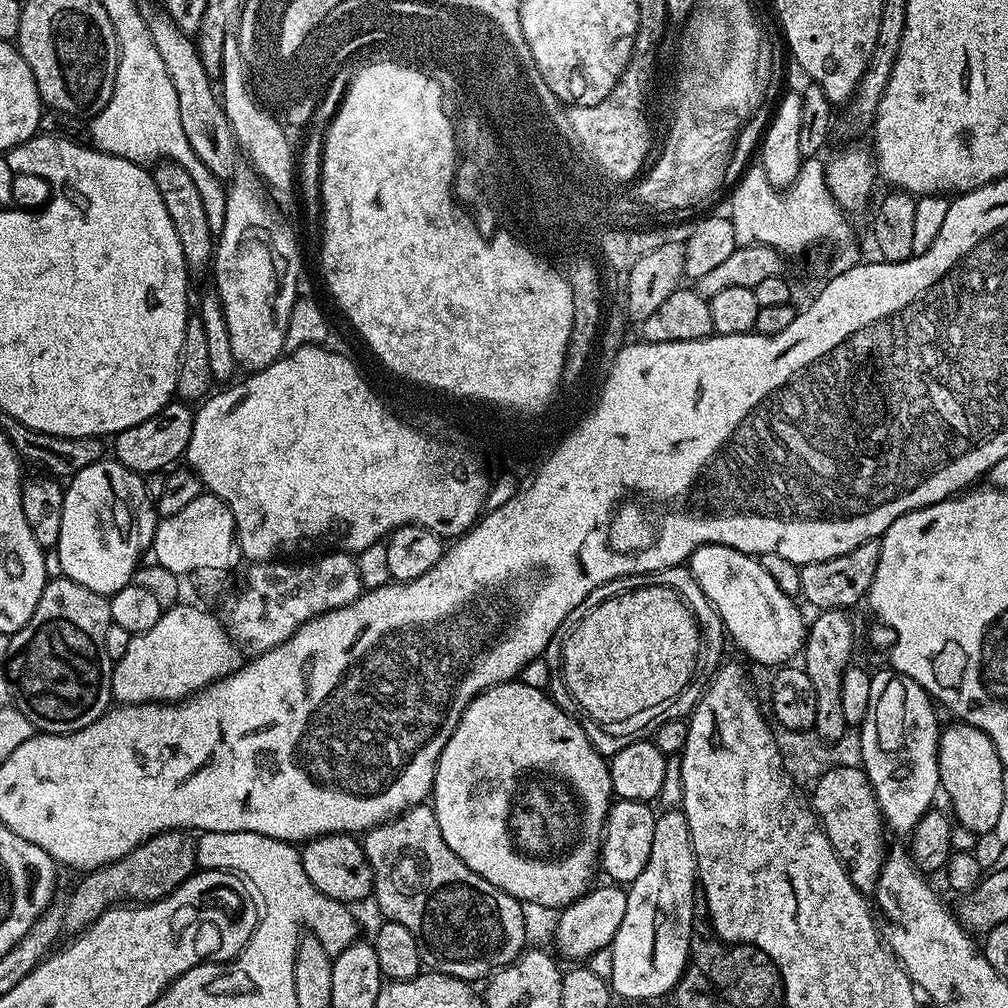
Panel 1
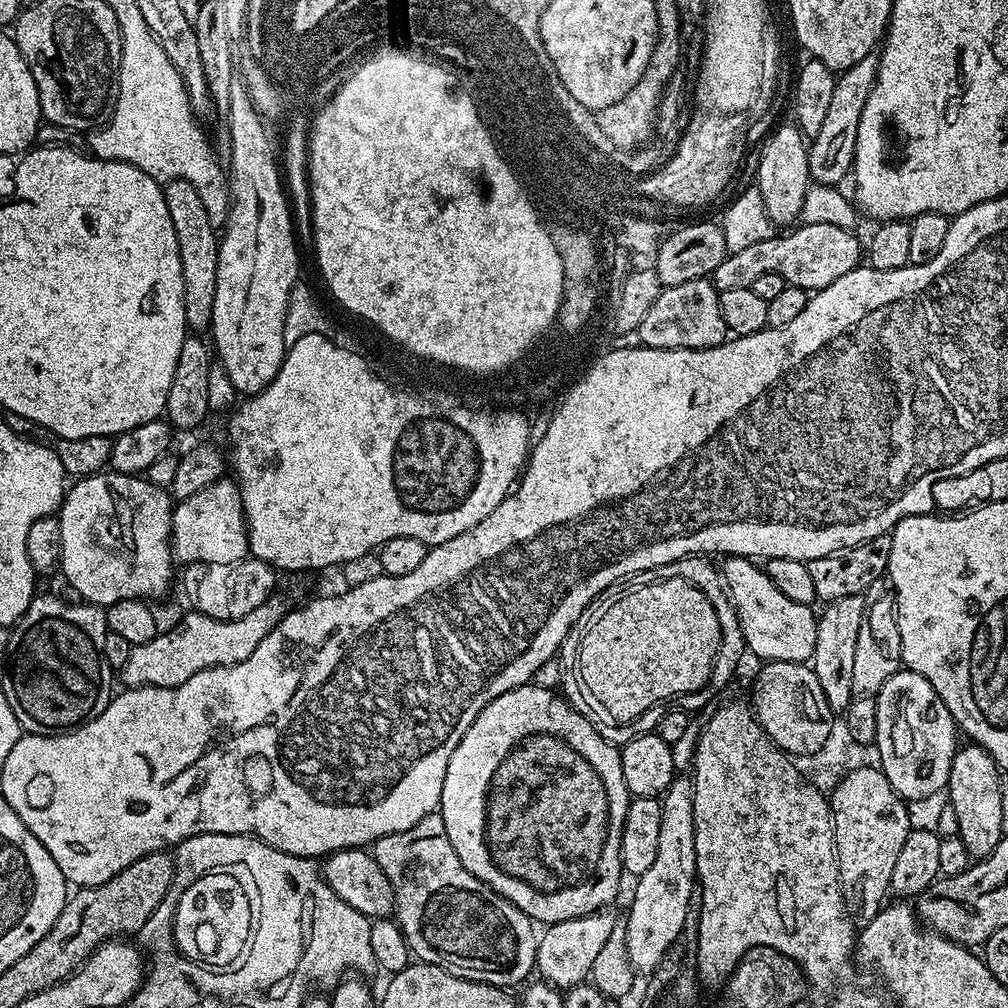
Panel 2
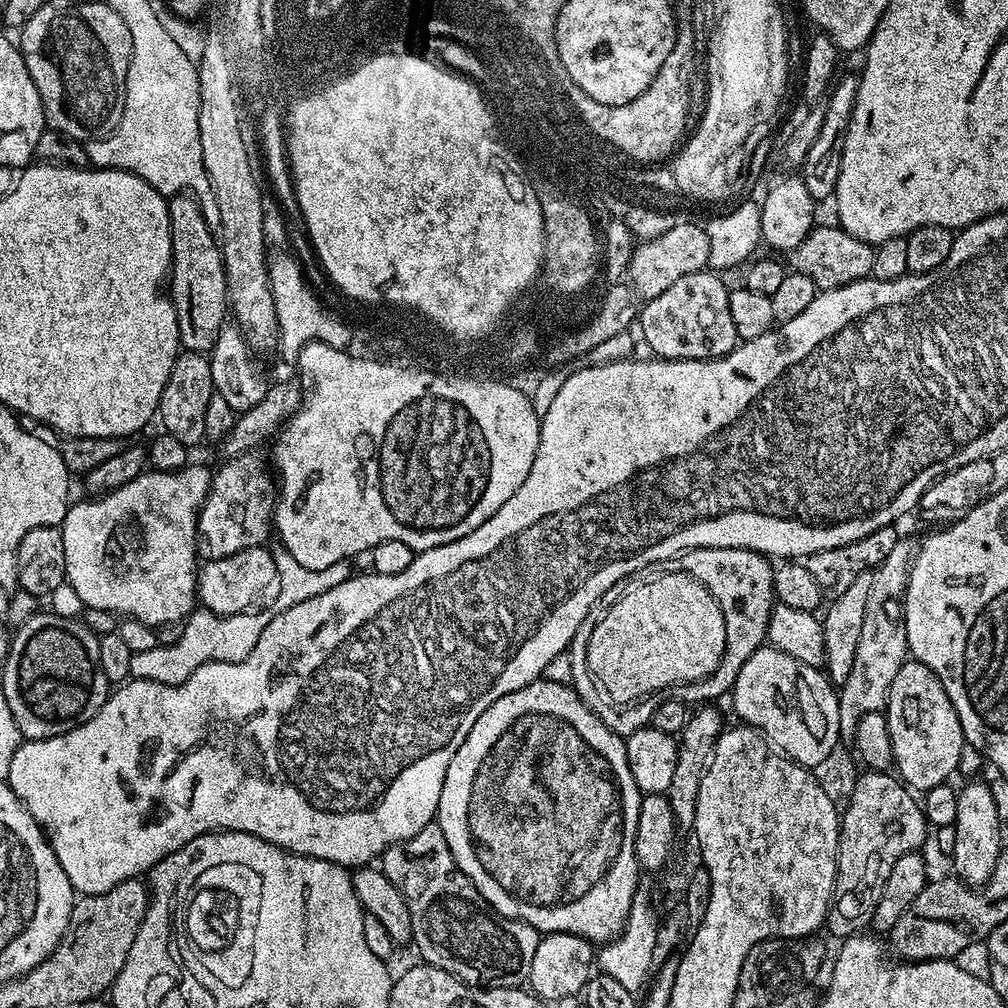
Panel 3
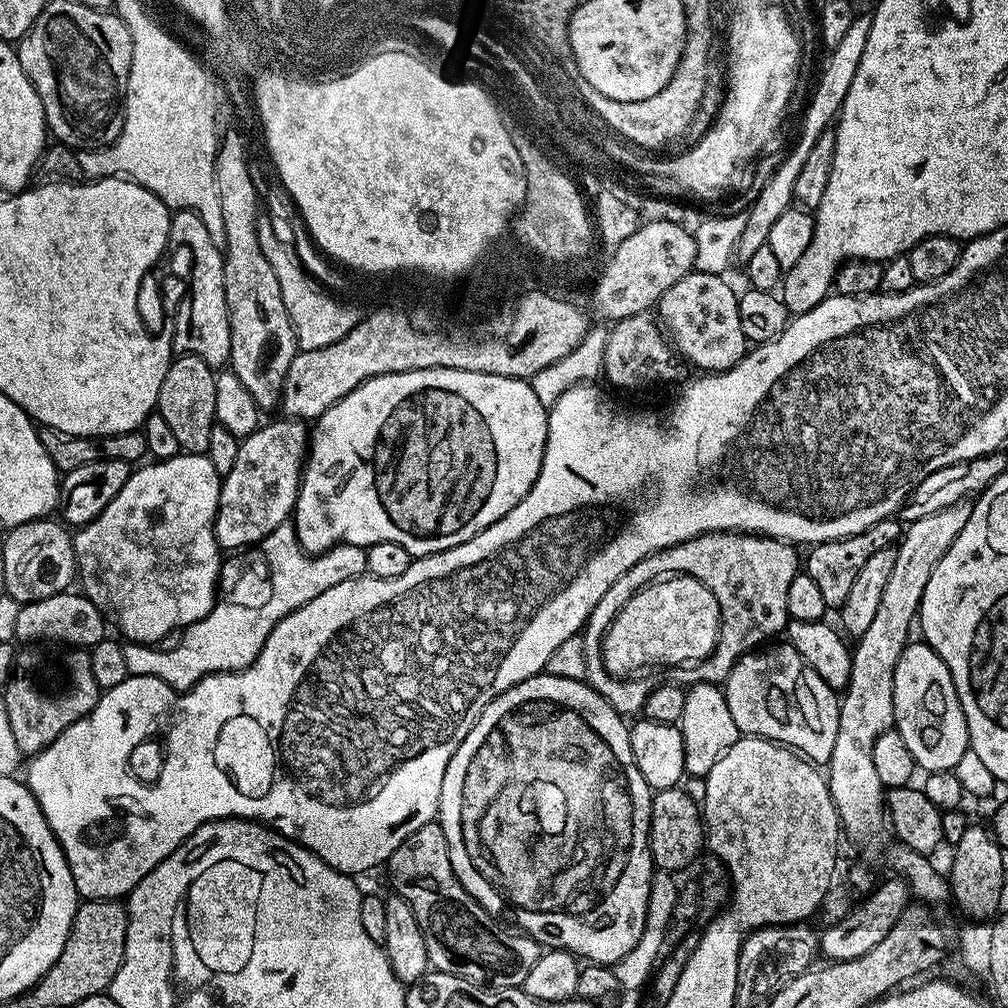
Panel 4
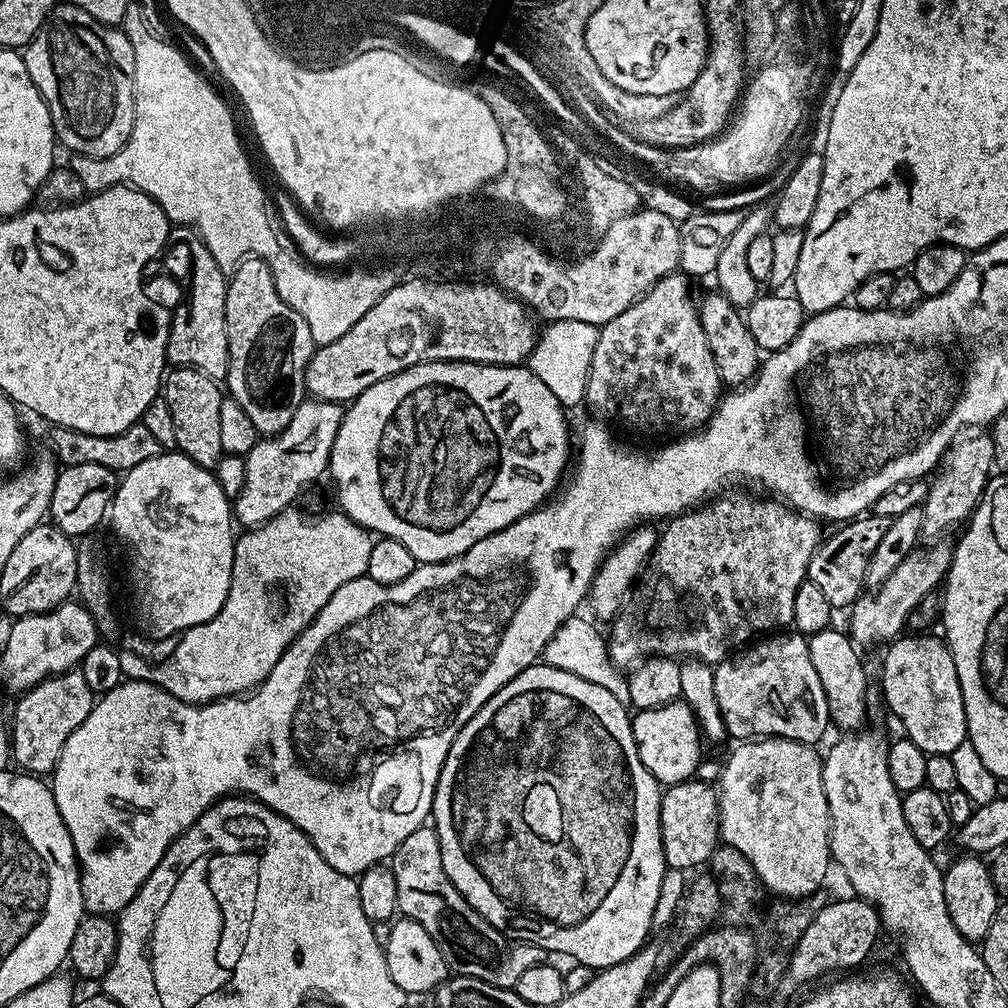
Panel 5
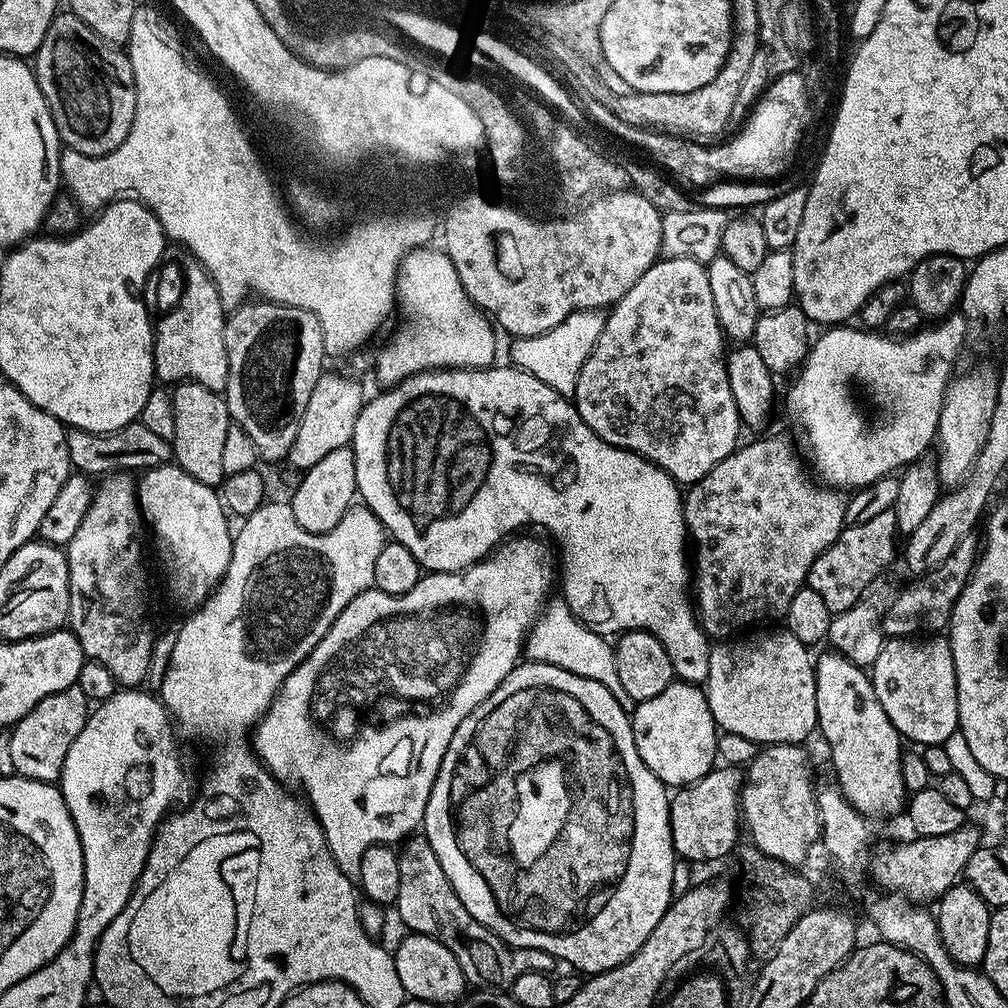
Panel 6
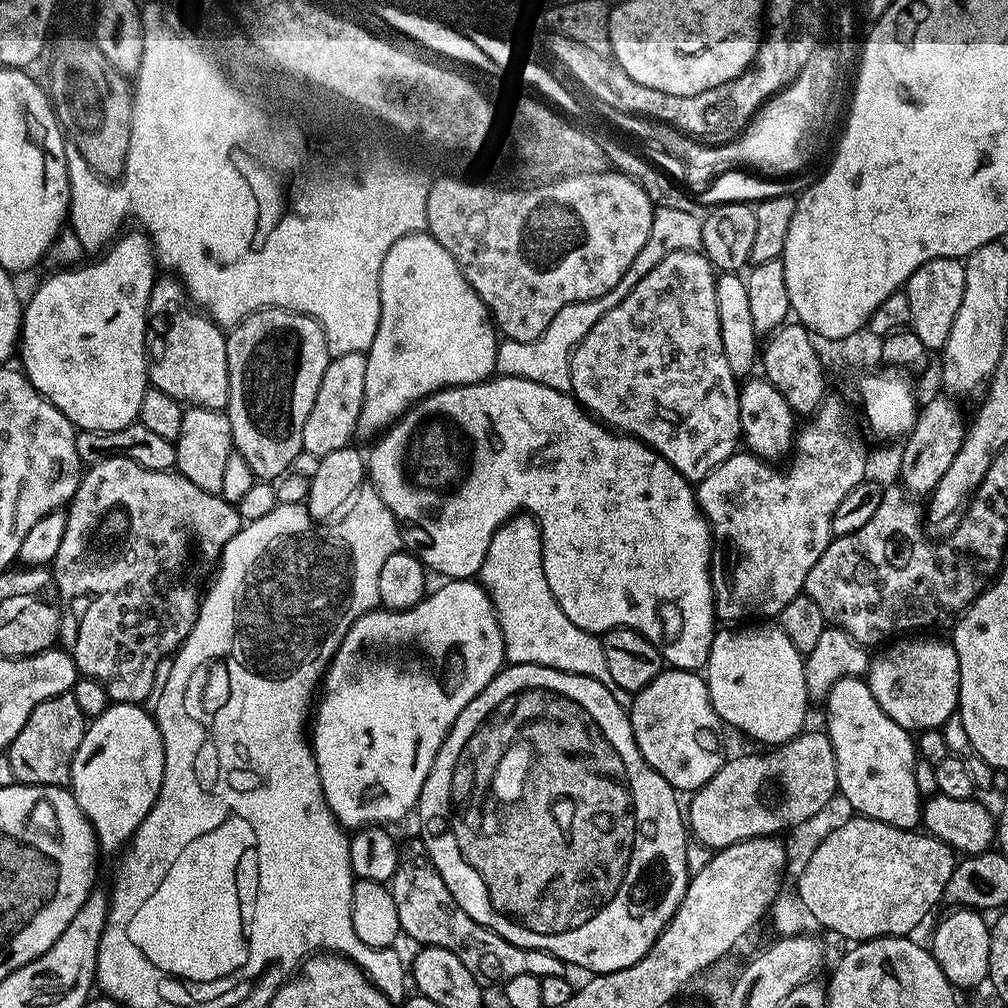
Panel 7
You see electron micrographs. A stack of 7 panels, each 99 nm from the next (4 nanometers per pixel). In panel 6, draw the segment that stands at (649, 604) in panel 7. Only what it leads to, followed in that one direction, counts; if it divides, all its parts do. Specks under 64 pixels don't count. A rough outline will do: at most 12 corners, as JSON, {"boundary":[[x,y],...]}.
{"boundary":[[521,368],[365,403],[357,493],[421,569],[523,524],[581,622],[713,645],[681,485]]}

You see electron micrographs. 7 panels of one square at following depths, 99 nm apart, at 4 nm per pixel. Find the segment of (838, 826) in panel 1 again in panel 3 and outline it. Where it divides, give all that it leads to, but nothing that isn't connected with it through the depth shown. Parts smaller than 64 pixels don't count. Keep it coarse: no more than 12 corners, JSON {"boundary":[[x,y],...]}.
{"boundary":[[861,771],[840,817],[826,932],[875,921],[902,854],[923,849],[921,801]]}

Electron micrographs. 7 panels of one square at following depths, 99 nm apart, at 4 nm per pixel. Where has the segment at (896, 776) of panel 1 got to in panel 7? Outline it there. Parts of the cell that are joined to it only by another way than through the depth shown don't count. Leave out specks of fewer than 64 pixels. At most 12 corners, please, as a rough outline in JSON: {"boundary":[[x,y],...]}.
{"boundary":[[900,638],[871,657],[878,706],[909,730],[943,729],[960,702],[947,640]]}

